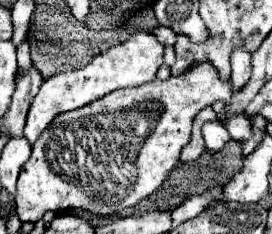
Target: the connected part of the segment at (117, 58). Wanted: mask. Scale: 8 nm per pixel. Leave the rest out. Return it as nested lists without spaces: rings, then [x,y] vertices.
[[[143,30],[135,31],[129,41],[97,55],[89,65],[85,65],[79,71],[65,71],[59,73],[51,79],[47,79],[29,113],[27,113],[27,125],[25,125],[25,139],[33,145],[35,139],[47,129],[47,125],[63,111],[71,111],[71,109],[79,109],[91,101],[101,99],[103,95],[121,89],[121,87],[135,87],[135,85],[143,85],[147,81],[153,81],[157,75],[157,69],[163,65],[163,51],[165,47],[151,35]]]

